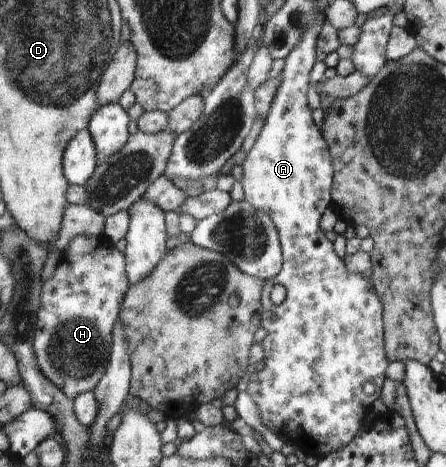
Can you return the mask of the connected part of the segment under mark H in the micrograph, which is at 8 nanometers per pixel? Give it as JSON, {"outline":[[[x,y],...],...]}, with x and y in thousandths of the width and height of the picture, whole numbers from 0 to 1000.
{"outline":[[[173,501],[155,520],[123,580],[94,606],[90,660],[81,683],[74,752],[92,799],[126,824],[146,850],[166,857],[186,839],[206,839],[231,807],[247,771],[251,704],[271,672],[276,638],[289,602],[280,593],[280,550],[233,503],[182,505]]]}

